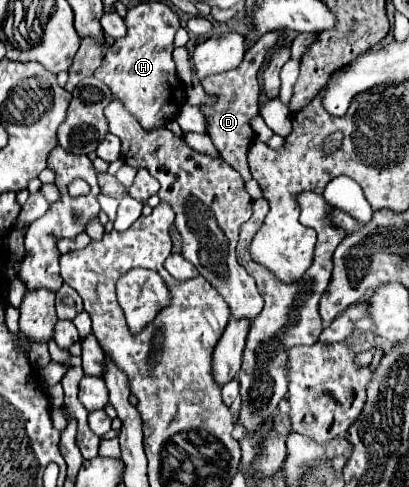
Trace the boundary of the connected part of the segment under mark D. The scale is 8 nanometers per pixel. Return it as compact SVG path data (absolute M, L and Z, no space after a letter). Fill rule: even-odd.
M248 25L248 33L246 33L246 41L254 41L252 47L246 51L246 57L244 61L232 69L232 71L226 71L226 73L216 73L216 75L210 75L202 81L202 87L208 91L208 93L216 93L218 95L218 103L214 107L202 107L204 109L204 115L206 115L206 121L208 121L208 135L212 137L216 149L220 151L222 159L232 165L244 181L250 181L250 167L248 167L248 161L246 161L246 153L250 149L250 143L254 139L254 131L252 131L252 125L250 121L258 115L258 109L260 109L260 93L262 93L262 85L258 81L258 73L260 73L260 67L262 63L266 61L266 55L268 51L276 49L278 45L282 45L284 41L284 33L282 29L276 29L276 31L270 31L270 33L264 33L260 35L258 39L254 39L254 25Z

